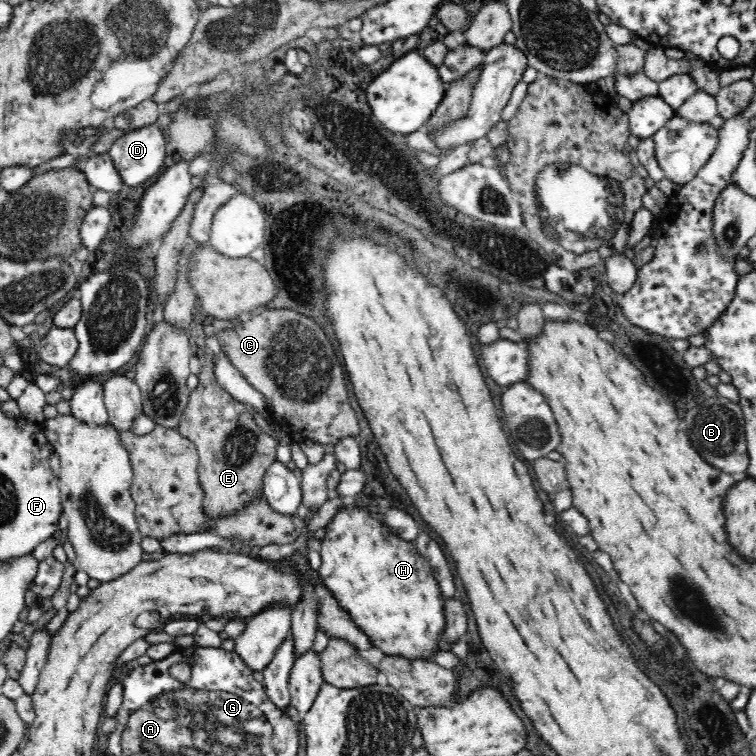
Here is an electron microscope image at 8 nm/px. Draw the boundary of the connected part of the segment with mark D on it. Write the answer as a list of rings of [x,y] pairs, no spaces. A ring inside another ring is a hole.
[[[156,124],[128,129],[114,140],[108,153],[125,186],[138,186],[158,174],[158,170],[166,158],[165,135]]]

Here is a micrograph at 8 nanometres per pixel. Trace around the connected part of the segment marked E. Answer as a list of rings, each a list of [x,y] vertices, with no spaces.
[[[208,353],[206,355],[207,363],[197,375],[199,384],[189,394],[177,431],[195,446],[198,453],[198,480],[205,494],[202,499],[202,510],[205,511],[208,521],[218,521],[222,518],[234,517],[236,512],[244,510],[246,506],[262,498],[263,476],[270,465],[276,462],[277,444],[270,435],[262,432],[260,427],[252,421],[252,415],[245,409],[246,404],[234,400],[216,383],[211,365],[213,355],[208,355]]]

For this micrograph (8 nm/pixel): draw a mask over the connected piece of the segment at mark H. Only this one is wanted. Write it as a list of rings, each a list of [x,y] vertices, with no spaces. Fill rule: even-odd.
[[[342,505],[325,526],[320,545],[319,576],[326,588],[346,612],[354,624],[364,630],[374,647],[381,648],[388,655],[425,659],[426,654],[436,654],[437,636],[445,621],[440,589],[436,586],[434,573],[429,562],[418,552],[414,543],[404,541],[383,520],[382,514],[374,513],[366,506]]]

